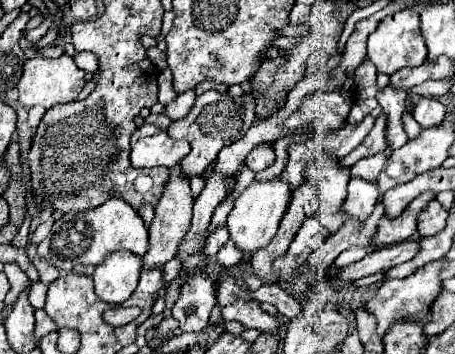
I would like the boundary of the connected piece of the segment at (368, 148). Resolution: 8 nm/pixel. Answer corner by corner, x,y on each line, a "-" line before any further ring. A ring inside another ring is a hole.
382,113
382,115
378,115
378,119
376,119
372,131
366,135
366,139
350,155
346,155
342,159
344,167
352,167
356,161
370,157
370,155
376,155
376,153
380,153
382,149
388,147
388,139
384,139
384,123
386,123
386,119
384,119
384,113

